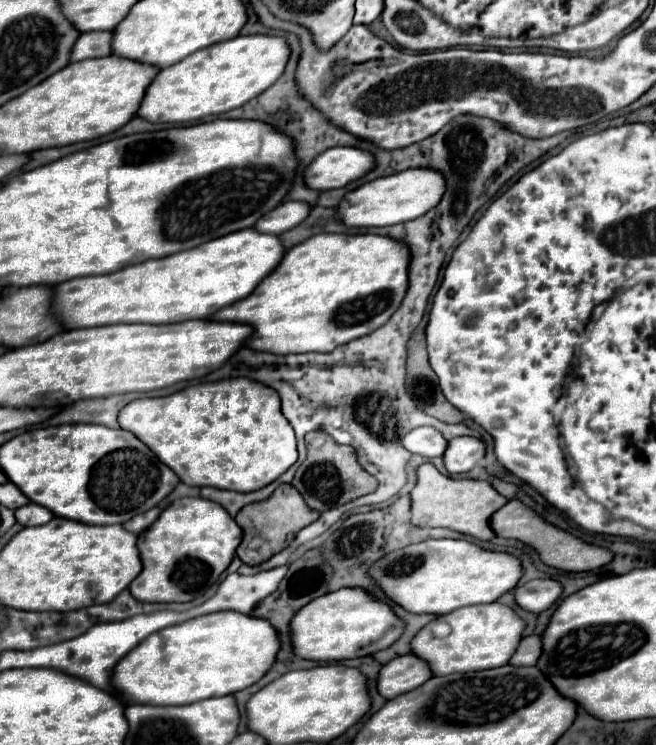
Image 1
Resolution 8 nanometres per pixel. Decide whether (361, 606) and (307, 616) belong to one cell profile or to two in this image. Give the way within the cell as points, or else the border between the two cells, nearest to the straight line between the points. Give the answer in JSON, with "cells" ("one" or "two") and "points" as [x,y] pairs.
{"cells":"one","points":[[361,610]]}

